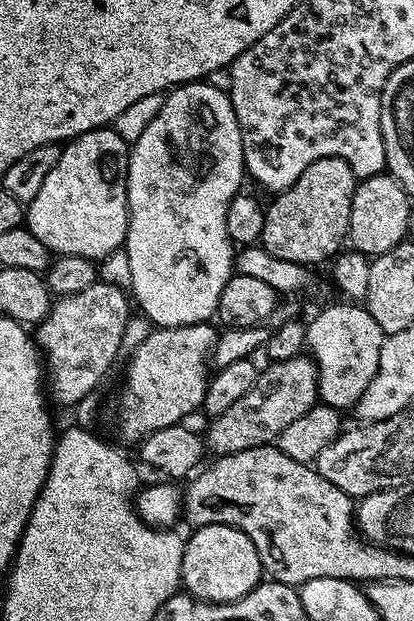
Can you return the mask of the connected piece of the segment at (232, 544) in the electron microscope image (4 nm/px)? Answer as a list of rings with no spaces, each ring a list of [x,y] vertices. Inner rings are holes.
[[[222,524],[203,526],[192,534],[193,537],[185,540],[181,567],[181,582],[188,595],[212,604],[226,604],[243,598],[256,584],[262,583],[261,559],[247,534]]]

